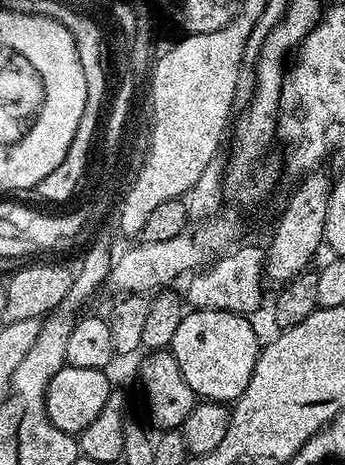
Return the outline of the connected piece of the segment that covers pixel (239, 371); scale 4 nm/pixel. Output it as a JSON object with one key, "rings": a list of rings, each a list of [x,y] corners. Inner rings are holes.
{"rings":[[[192,309],[185,314],[174,333],[170,350],[178,361],[178,369],[182,369],[182,377],[186,377],[186,385],[201,400],[228,405],[239,399],[246,385],[250,385],[262,346],[252,321],[249,316],[233,311]]]}

